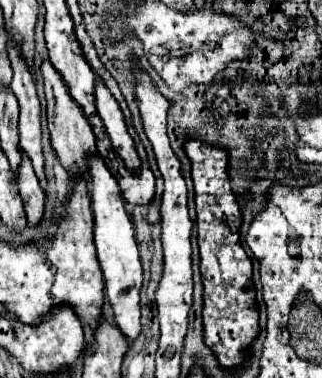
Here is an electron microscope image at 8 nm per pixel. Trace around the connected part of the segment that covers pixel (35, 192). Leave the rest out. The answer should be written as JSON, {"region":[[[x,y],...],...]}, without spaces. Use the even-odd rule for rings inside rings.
{"region":[[[22,152],[22,166],[20,166],[20,174],[18,174],[18,188],[20,188],[20,196],[24,200],[28,224],[30,226],[40,224],[42,216],[44,216],[46,196],[38,184],[32,162],[28,162],[28,156],[24,152]]]}

